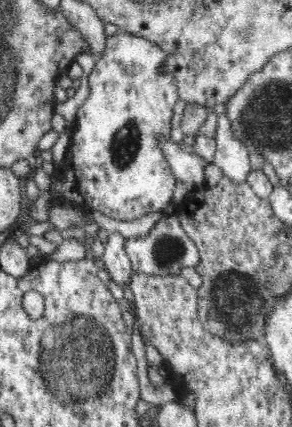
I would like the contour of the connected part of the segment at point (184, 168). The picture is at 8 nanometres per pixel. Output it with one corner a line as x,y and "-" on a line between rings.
163,139
159,148
165,155
176,179
179,179
185,185
188,190
187,194
201,188
201,185
204,184
205,169
209,162
205,161
195,151
187,152
171,139

